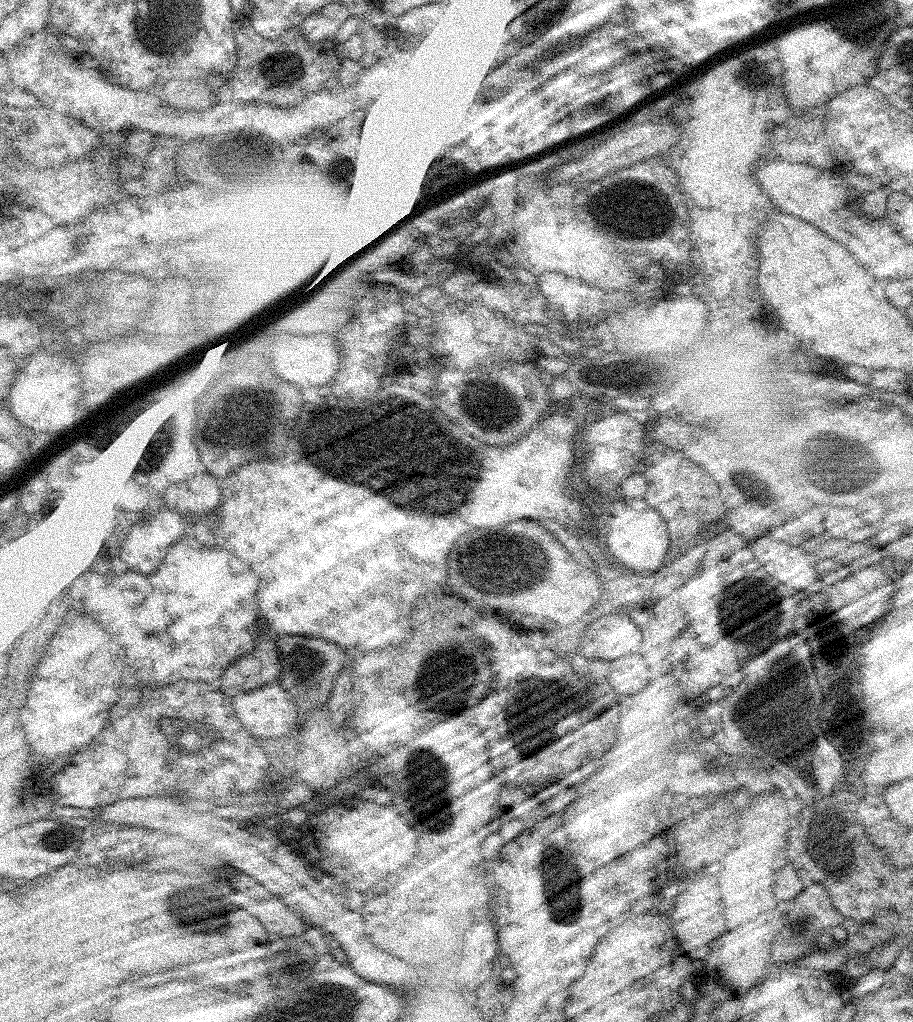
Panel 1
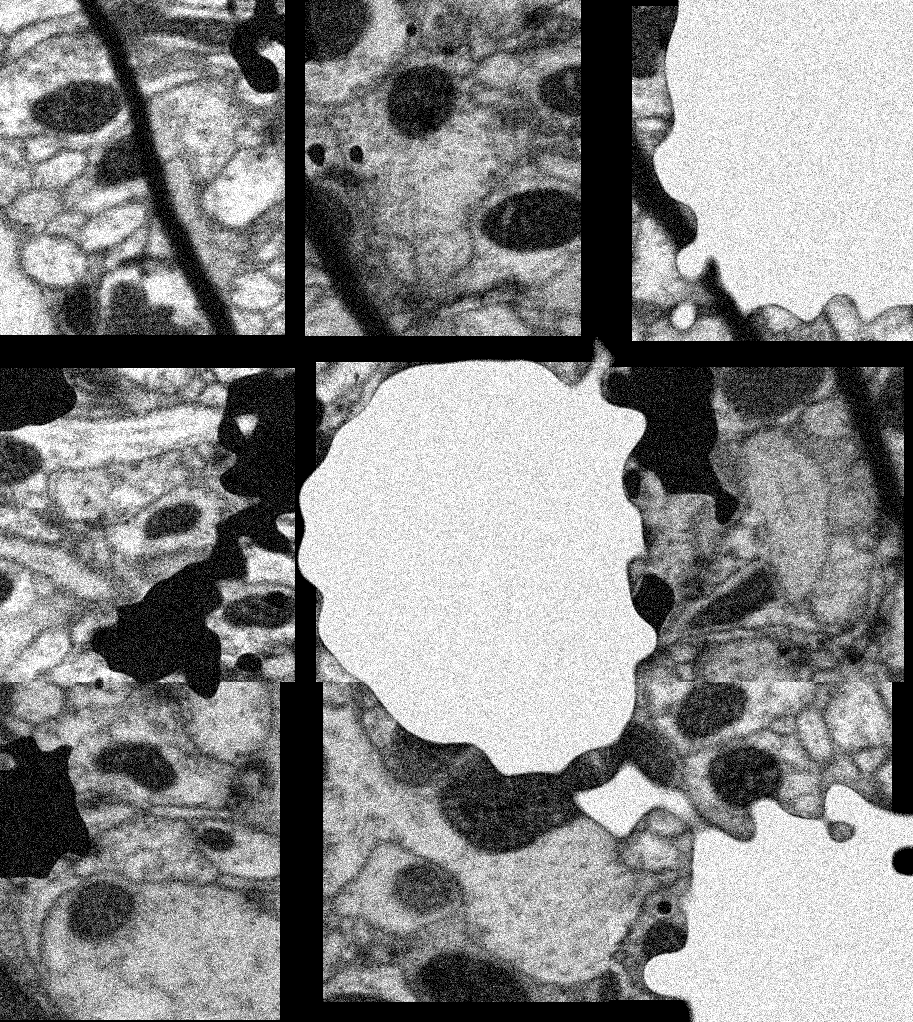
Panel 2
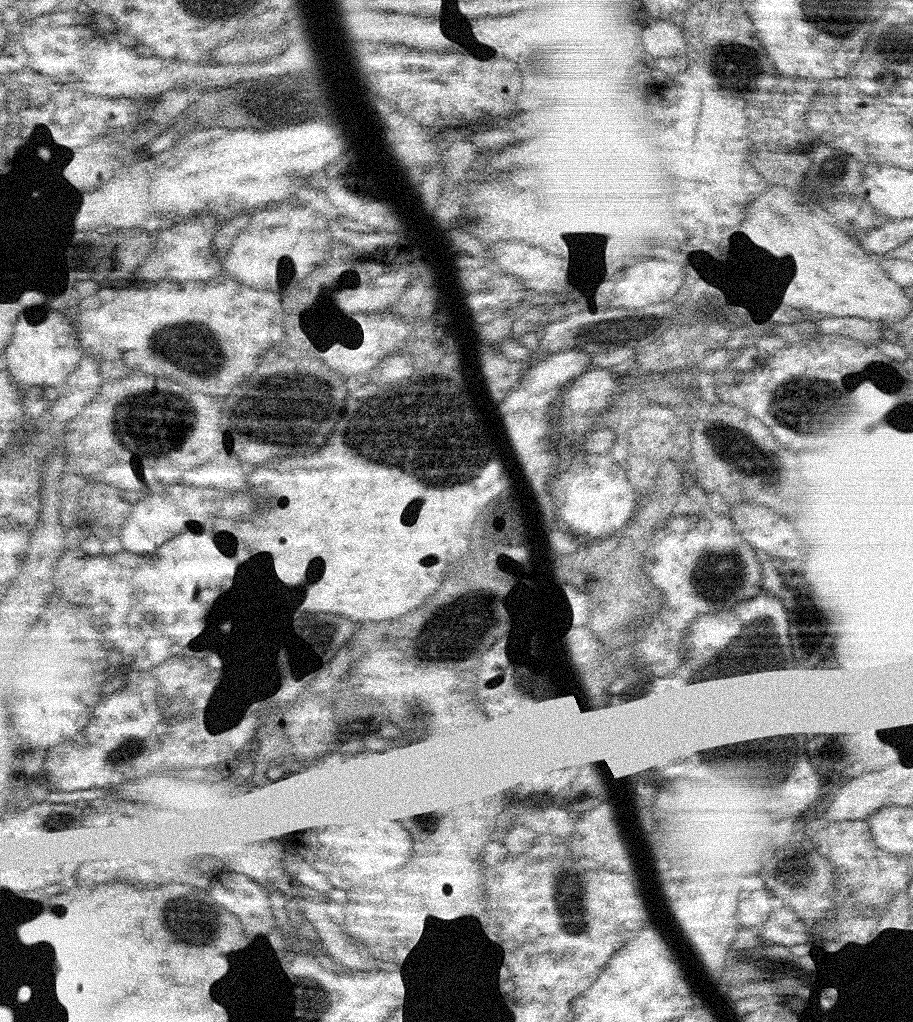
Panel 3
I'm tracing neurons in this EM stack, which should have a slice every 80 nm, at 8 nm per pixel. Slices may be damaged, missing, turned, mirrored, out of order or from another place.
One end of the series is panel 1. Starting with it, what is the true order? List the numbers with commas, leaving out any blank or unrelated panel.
1, 3, 2

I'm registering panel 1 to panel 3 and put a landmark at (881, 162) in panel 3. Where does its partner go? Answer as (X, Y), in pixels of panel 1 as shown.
(905, 191)

